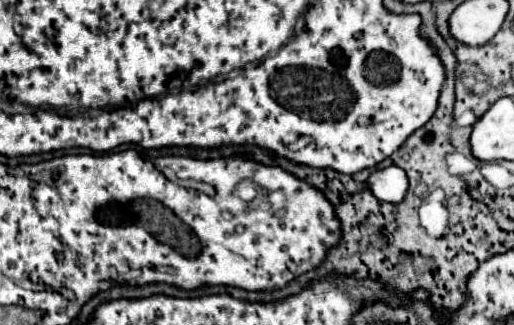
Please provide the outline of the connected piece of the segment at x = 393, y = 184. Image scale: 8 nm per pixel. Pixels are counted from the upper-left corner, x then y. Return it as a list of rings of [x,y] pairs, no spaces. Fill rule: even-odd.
[[[389,166],[385,170],[375,170],[369,178],[367,178],[367,188],[371,190],[371,194],[379,200],[385,202],[393,202],[399,204],[407,192],[407,176],[405,170],[401,170],[399,166]]]

